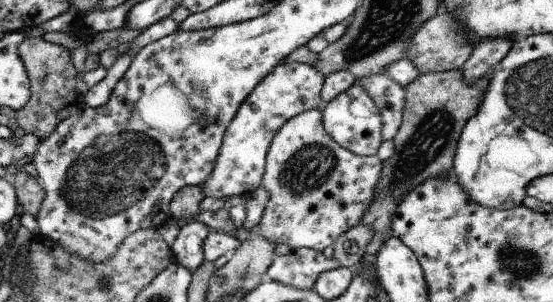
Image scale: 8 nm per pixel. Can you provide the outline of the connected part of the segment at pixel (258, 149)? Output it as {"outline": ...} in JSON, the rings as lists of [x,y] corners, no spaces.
{"outline":[[[283,61],[283,63],[278,64],[258,85],[255,87],[254,91],[251,91],[251,94],[243,101],[241,107],[237,111],[235,118],[231,121],[231,124],[228,126],[226,135],[224,136],[224,141],[219,151],[218,159],[214,164],[214,171],[210,176],[210,179],[207,179],[205,184],[202,184],[201,187],[203,189],[205,196],[210,196],[213,198],[223,198],[229,199],[233,196],[243,196],[250,197],[254,191],[262,185],[263,175],[265,175],[265,167],[266,167],[266,156],[269,150],[269,147],[272,143],[273,137],[279,132],[279,129],[287,122],[289,119],[292,119],[294,116],[301,114],[302,112],[307,112],[308,110],[317,108],[321,109],[323,107],[323,101],[320,97],[321,89],[323,88],[325,77],[320,73],[320,71],[316,71],[311,65],[307,65],[307,63],[287,63]]]}

